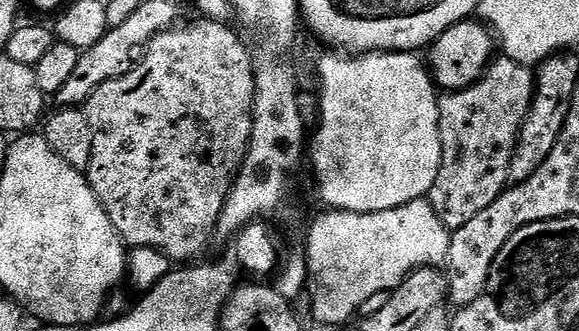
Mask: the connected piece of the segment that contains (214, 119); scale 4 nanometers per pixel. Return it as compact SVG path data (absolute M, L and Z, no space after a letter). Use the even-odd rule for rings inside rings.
M199 21L192 22L189 26L180 24L156 35L148 43L148 48L144 51L144 58L133 70L126 72L126 76L118 76L114 80L102 84L102 88L95 90L86 103L90 128L94 128L94 152L90 156L86 177L94 196L98 196L106 216L110 216L114 228L129 247L145 246L157 249L176 264L184 264L195 259L192 257L202 253L207 248L208 241L213 241L219 214L222 212L223 205L226 204L227 194L235 182L236 173L239 172L250 144L252 109L256 95L256 77L252 67L253 51L250 52L244 47L243 40L227 26L229 24L227 21Z

